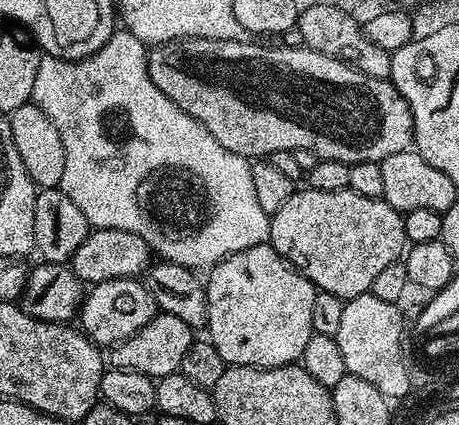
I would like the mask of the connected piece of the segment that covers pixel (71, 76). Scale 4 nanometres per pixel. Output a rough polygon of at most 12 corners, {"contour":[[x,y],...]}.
{"contour":[[112,31],[31,98],[92,228],[210,269],[268,242],[252,160]]}

